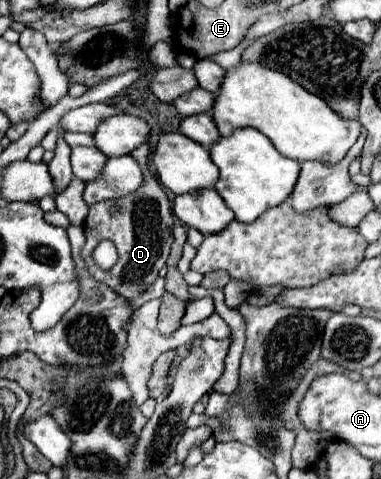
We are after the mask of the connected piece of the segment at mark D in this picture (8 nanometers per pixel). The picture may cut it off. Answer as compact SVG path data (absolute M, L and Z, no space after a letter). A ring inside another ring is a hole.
M141 144L137 146L129 156L135 158L135 162L139 164L141 172L143 172L143 182L141 186L123 196L123 198L115 198L115 200L103 200L97 202L89 208L89 214L83 222L83 230L87 236L87 242L83 246L83 260L87 262L87 268L91 272L91 276L103 284L107 284L113 292L117 292L119 296L133 300L139 298L159 276L159 270L165 266L167 256L169 256L169 248L173 242L173 212L171 212L171 202L167 192L163 190L163 186L157 182L157 178L153 176L151 168L149 168L149 144ZM101 240L111 240L117 248L119 260L111 270L103 270L99 266L95 266L93 260L93 250L95 244L99 244Z

